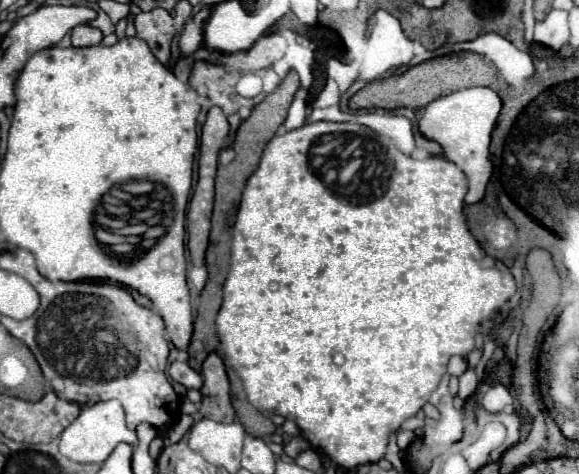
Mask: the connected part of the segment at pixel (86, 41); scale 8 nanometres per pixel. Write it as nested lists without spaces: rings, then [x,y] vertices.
[[[89,24],[77,26],[77,28],[73,28],[73,32],[71,32],[71,42],[73,42],[73,46],[95,46],[95,44],[101,42],[101,38],[103,38],[101,30],[97,30],[97,28],[89,26]]]

